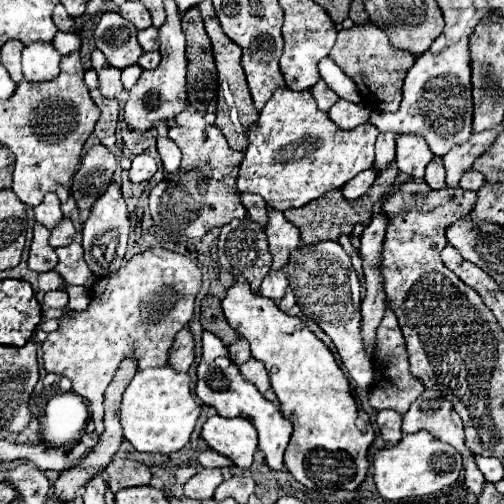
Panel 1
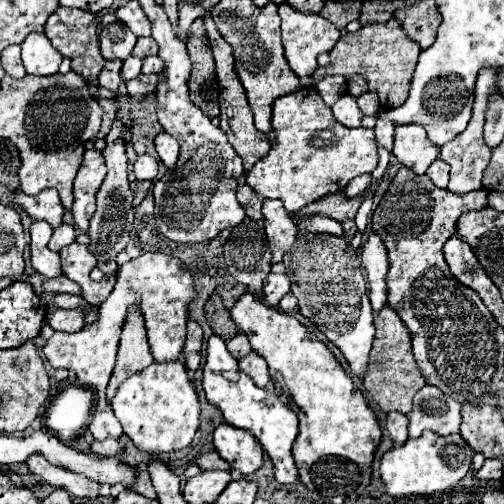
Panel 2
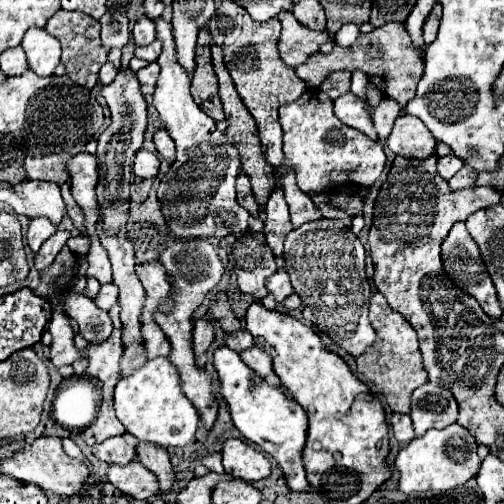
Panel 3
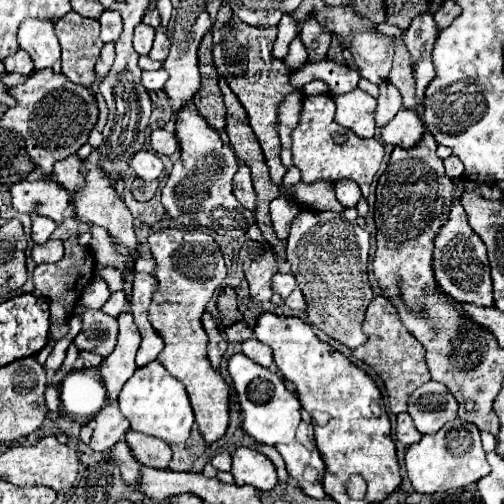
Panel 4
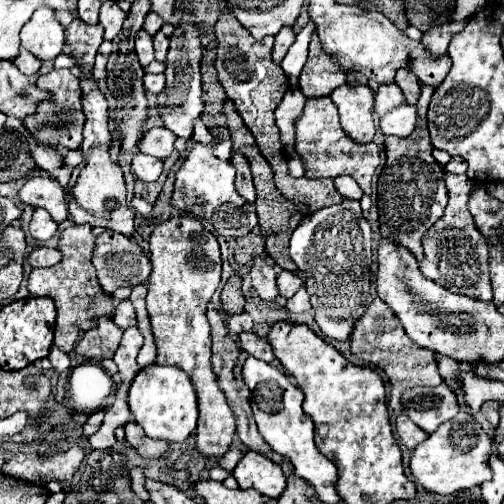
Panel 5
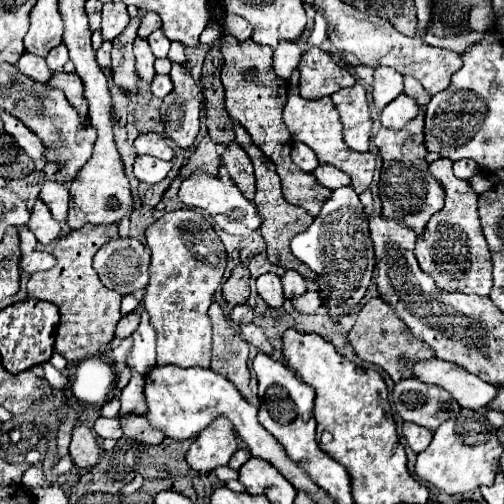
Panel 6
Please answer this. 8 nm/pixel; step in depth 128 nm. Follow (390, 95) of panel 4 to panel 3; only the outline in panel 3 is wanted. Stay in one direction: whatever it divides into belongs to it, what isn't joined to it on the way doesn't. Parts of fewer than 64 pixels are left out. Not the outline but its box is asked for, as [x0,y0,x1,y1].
[372,96,402,140]

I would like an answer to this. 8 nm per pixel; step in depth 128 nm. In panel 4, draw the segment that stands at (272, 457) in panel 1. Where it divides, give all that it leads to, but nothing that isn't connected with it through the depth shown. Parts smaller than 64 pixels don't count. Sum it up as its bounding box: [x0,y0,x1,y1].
[228,354,326,498]

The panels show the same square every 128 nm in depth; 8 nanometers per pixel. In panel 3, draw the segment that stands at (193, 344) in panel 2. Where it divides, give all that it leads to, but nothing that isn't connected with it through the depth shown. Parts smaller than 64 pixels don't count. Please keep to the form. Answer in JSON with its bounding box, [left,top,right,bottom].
[194,318,214,368]

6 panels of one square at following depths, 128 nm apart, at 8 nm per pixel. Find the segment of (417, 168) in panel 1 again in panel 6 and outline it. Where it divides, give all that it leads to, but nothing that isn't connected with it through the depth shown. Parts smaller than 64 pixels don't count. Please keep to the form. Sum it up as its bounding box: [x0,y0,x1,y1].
[380,94,420,128]

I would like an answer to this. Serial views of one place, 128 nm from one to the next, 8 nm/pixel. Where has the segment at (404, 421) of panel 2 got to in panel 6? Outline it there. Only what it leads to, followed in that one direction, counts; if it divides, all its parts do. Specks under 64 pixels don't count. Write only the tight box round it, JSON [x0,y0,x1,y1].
[402,422,434,454]

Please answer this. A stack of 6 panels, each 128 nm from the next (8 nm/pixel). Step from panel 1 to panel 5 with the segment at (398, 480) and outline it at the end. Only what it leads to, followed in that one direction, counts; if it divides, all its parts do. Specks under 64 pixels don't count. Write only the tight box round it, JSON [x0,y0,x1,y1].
[410,412,492,494]

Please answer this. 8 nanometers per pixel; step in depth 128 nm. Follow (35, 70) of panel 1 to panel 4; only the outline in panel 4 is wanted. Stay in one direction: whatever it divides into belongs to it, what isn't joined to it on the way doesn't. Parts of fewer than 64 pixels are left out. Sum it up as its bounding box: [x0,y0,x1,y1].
[18,18,60,70]

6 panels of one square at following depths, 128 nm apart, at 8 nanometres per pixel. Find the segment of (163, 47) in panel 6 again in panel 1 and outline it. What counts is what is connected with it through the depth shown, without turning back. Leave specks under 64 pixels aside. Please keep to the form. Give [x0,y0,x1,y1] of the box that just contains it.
[138,28,158,52]

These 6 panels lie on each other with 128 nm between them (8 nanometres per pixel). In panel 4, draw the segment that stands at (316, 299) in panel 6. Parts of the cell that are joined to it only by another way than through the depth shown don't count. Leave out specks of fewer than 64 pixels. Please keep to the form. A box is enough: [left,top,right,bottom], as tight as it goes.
[286,288,306,310]

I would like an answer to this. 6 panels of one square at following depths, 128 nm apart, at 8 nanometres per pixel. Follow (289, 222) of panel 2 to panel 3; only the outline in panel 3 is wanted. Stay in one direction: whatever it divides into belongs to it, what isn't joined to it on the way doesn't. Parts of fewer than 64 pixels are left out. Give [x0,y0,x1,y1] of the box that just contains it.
[264,188,292,256]

